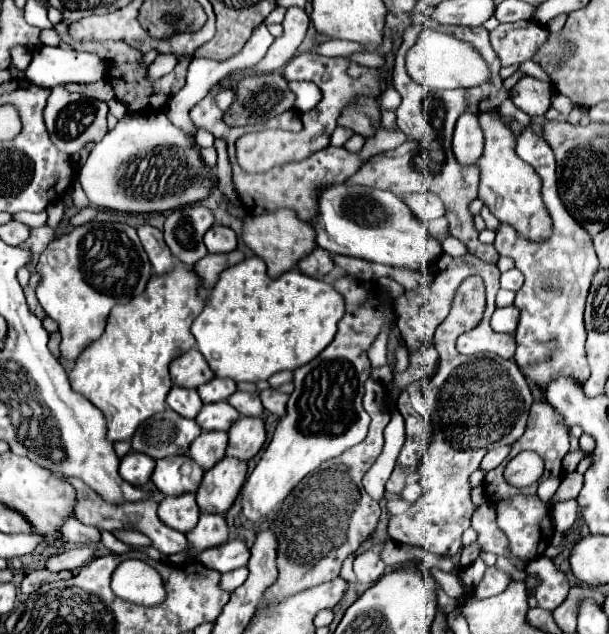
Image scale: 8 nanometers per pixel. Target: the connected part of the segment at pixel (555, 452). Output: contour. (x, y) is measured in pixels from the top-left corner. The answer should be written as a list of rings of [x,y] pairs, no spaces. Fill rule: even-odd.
[[[535,401],[529,411],[527,429],[523,437],[513,445],[507,461],[519,451],[531,449],[543,455],[543,477],[561,475],[561,459],[569,451],[569,427],[559,417],[561,415],[547,401]]]

